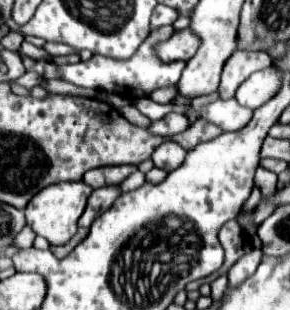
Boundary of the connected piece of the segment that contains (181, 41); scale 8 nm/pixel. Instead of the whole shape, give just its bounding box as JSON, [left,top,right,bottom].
[156,28,200,62]

